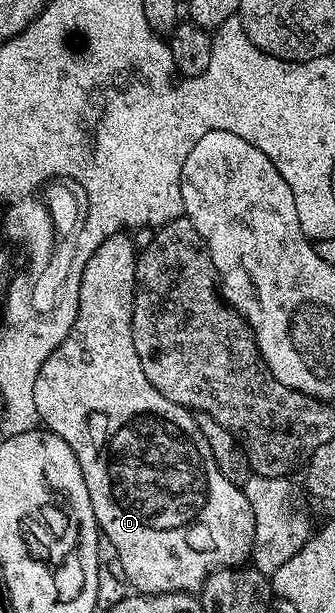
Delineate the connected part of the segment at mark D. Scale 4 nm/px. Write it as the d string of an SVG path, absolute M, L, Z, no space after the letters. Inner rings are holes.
M122 231L103 239L95 253L88 259L83 270L82 283L79 285L79 307L75 315L73 329L51 351L47 363L39 370L35 380L35 411L40 424L50 429L59 439L67 439L67 447L75 451L75 459L79 459L79 467L83 471L83 483L87 483L87 495L91 495L91 507L97 520L97 528L109 540L111 548L117 552L117 561L125 572L125 577L134 585L136 592L141 595L150 593L191 593L196 594L204 585L205 580L215 569L231 569L241 567L250 560L252 543L255 539L255 514L251 504L247 501L242 486L223 479L219 467L215 467L215 455L203 435L199 431L196 416L182 405L171 403L171 399L163 399L155 387L151 387L151 379L143 375L143 367L139 363L139 355L135 352L135 339L133 338L133 292L137 282L137 255L138 246L133 246L133 241L128 232Z

